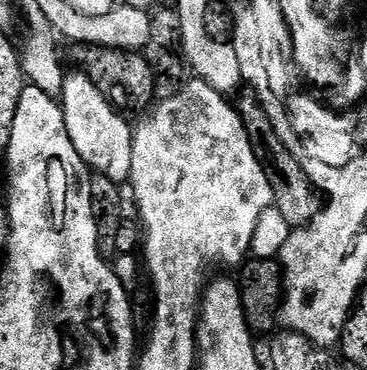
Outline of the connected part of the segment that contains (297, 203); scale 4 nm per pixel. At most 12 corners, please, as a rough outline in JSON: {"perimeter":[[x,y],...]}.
{"perimeter":[[258,97],[236,101],[273,207],[290,229],[321,212],[306,165],[273,129]]}

